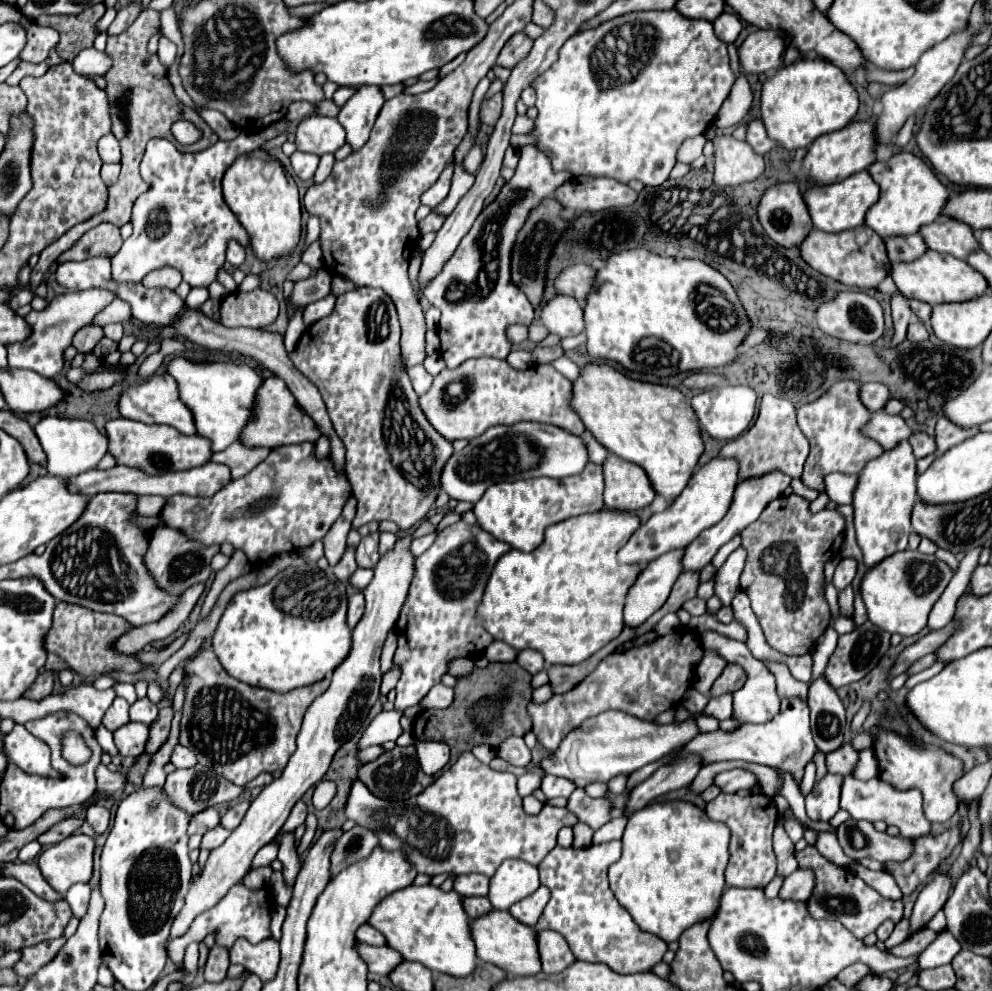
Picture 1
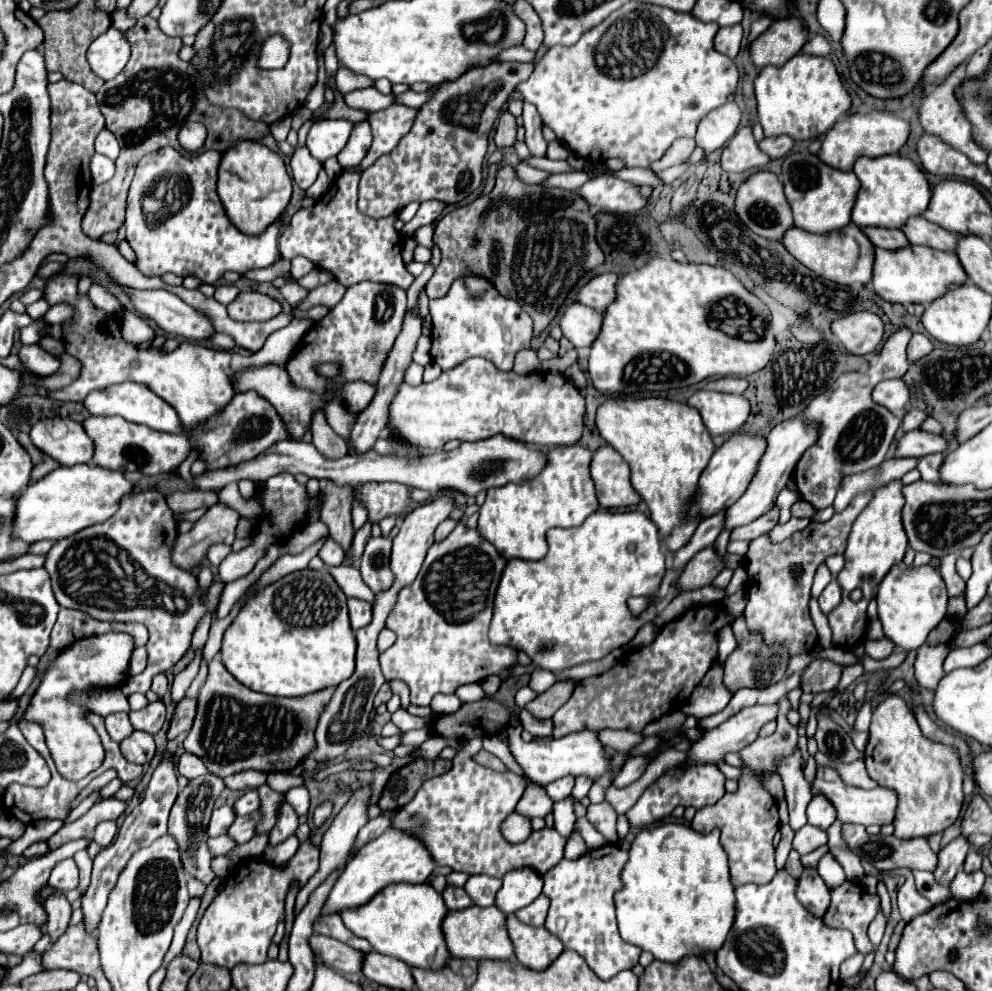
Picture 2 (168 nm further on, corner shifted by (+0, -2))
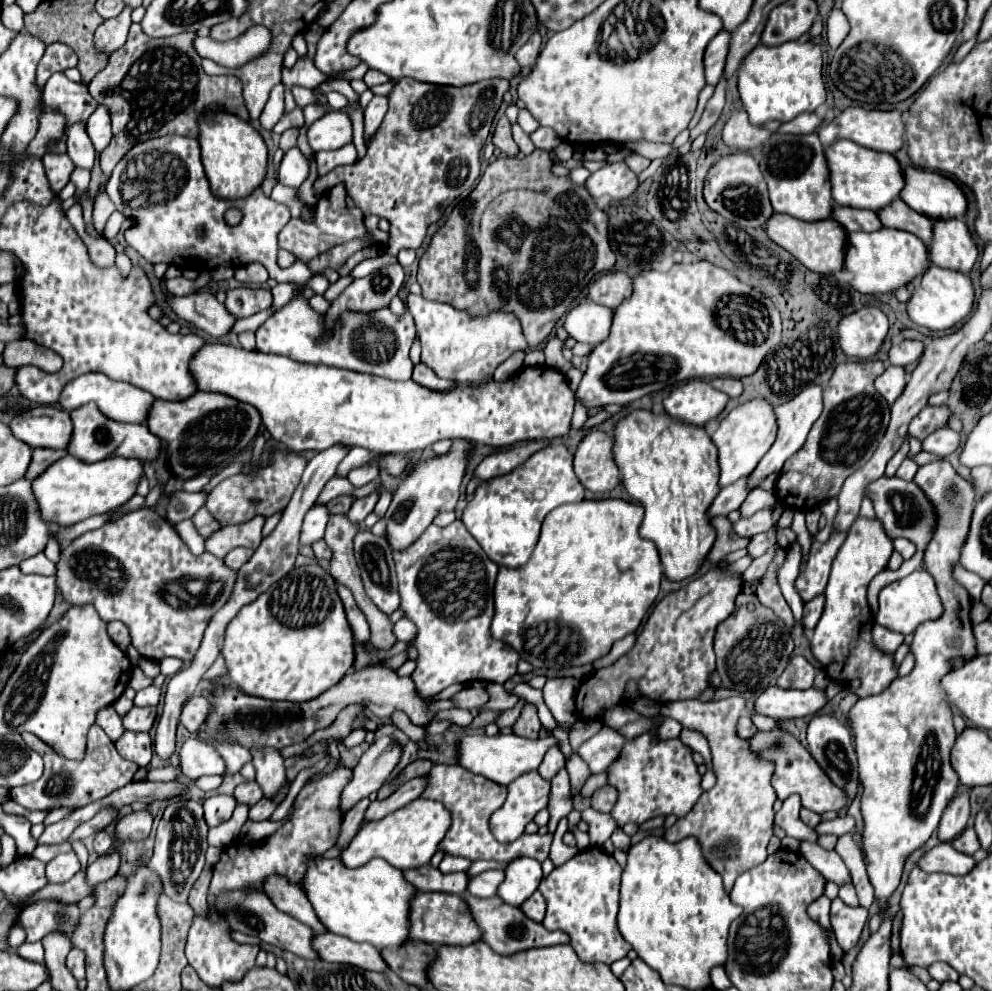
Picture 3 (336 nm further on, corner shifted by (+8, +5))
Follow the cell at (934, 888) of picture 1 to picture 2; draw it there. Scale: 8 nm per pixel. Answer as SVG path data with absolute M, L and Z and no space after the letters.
M962 834L958 838L954 838L950 844L946 844L938 854L938 868L934 872L936 880L942 884L950 884L950 880L962 868L968 850L970 850L968 840Z

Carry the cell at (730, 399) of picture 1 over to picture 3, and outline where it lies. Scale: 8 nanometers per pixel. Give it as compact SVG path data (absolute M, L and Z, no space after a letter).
M692 379L676 387L670 397L664 399L664 409L676 419L704 427L708 421L716 419L724 411L728 399L730 397L726 393L714 389L710 383Z

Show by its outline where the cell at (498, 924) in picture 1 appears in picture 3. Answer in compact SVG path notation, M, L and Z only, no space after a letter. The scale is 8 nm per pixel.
M418 893L410 905L410 937L440 945L470 945L482 939L482 929L474 921L474 915L460 895L448 893Z

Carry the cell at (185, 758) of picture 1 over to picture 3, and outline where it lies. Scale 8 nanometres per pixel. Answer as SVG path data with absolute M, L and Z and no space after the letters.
M190 737L180 749L180 769L190 779L198 779L202 775L222 775L224 759L212 745Z

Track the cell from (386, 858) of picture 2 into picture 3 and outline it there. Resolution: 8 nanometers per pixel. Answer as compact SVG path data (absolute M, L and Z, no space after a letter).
M420 797L420 799L400 807L398 811L386 815L380 821L366 823L358 831L358 835L352 839L350 847L342 851L340 859L348 869L362 867L374 857L382 857L398 869L418 869L422 865L428 865L430 857L436 853L438 843L446 835L448 827L450 827L448 809L438 801Z

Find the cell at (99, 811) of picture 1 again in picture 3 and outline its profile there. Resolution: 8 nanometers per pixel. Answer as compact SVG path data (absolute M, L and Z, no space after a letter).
M100 829L100 831L94 835L94 849L96 849L96 853L98 853L98 855L104 855L104 853L110 849L110 845L112 845L112 837L110 837L104 829Z

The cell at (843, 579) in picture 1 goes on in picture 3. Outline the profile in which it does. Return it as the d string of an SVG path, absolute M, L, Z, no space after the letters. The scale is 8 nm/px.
M816 595L812 601L808 601L804 605L804 619L802 619L802 623L804 623L806 629L812 631L816 627L818 619L822 615L822 607L824 607L824 595Z

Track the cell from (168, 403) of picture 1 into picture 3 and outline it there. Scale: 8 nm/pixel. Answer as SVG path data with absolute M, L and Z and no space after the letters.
M88 373L88 375L80 375L78 379L74 379L72 383L68 383L68 387L64 387L62 395L60 395L60 405L66 411L78 409L86 403L94 401L100 411L104 411L104 415L116 419L116 421L126 421L126 423L146 423L150 407L154 403L154 397L138 387L132 387L124 381L112 381L108 379L104 373Z

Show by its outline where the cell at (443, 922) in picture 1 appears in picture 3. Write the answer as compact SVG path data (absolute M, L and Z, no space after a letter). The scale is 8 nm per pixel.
M312 859L308 865L308 871L304 875L304 891L318 915L318 919L328 927L328 931L348 937L356 943L370 943L378 951L384 949L396 949L402 947L406 941L410 941L410 903L414 895L418 893L412 883L406 881L404 873L396 867L392 867L384 859L372 859L364 867L358 869L346 869L340 859Z

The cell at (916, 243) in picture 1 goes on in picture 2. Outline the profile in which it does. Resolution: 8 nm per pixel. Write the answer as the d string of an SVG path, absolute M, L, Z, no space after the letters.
M876 228L876 230L864 230L864 234L868 236L868 240L874 246L880 246L886 250L898 250L898 248L910 246L902 230L880 230L880 228Z

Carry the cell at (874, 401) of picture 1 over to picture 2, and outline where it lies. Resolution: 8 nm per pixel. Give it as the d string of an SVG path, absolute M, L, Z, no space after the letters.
M884 380L874 388L872 398L892 414L902 414L908 404L908 386L902 380Z

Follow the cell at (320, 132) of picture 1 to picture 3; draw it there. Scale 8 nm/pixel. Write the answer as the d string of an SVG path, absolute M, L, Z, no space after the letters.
M330 111L306 127L306 139L316 153L338 149L352 141L352 119L344 111Z

